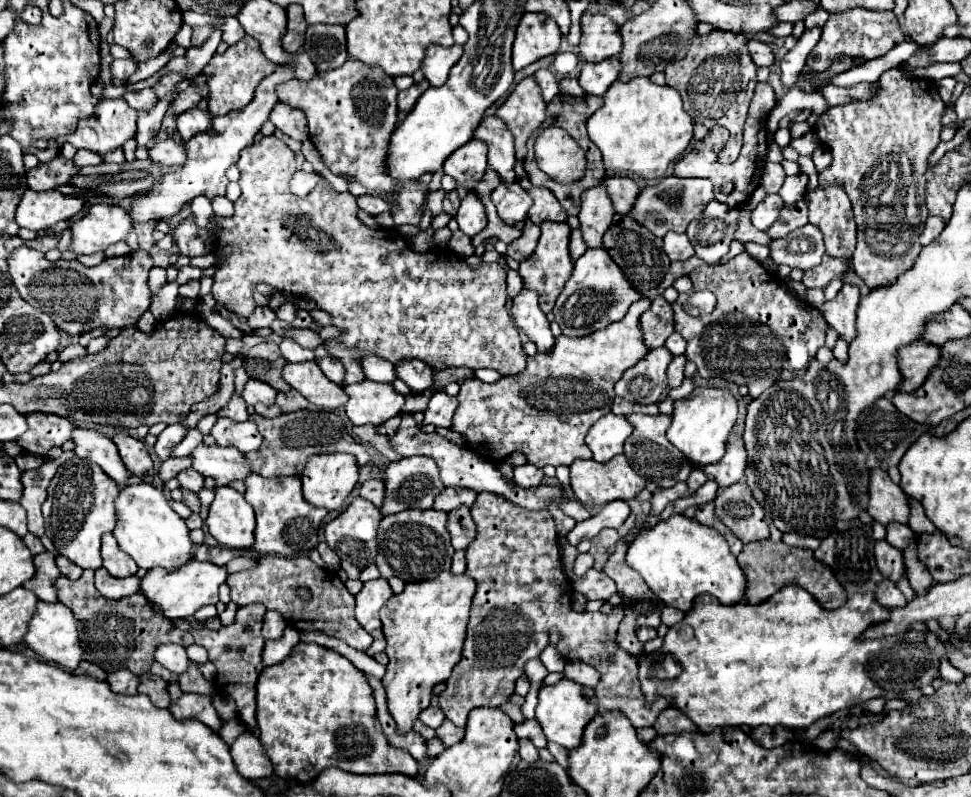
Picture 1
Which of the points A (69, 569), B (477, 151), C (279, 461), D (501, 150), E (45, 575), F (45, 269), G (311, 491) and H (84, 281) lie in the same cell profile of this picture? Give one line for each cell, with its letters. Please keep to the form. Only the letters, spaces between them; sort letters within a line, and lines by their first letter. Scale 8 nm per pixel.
A
B
C
D
E
F H
G

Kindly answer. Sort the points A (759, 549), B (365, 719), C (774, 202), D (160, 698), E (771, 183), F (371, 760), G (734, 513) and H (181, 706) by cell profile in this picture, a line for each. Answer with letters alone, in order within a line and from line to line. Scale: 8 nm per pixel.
A
B F
C
D
E
G
H

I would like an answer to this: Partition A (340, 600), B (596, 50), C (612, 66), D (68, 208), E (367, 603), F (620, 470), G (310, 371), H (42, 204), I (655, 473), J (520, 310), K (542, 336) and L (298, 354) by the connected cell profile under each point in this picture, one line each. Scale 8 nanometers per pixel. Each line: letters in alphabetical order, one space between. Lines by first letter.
A
B
C
D H
E
F
G
I
J K
L

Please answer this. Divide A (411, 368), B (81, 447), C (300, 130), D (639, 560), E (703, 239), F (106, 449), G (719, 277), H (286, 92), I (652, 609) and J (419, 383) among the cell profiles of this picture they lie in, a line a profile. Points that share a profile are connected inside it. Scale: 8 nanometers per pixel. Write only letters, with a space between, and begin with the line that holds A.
A J
B F
C
D
E
G
H
I

